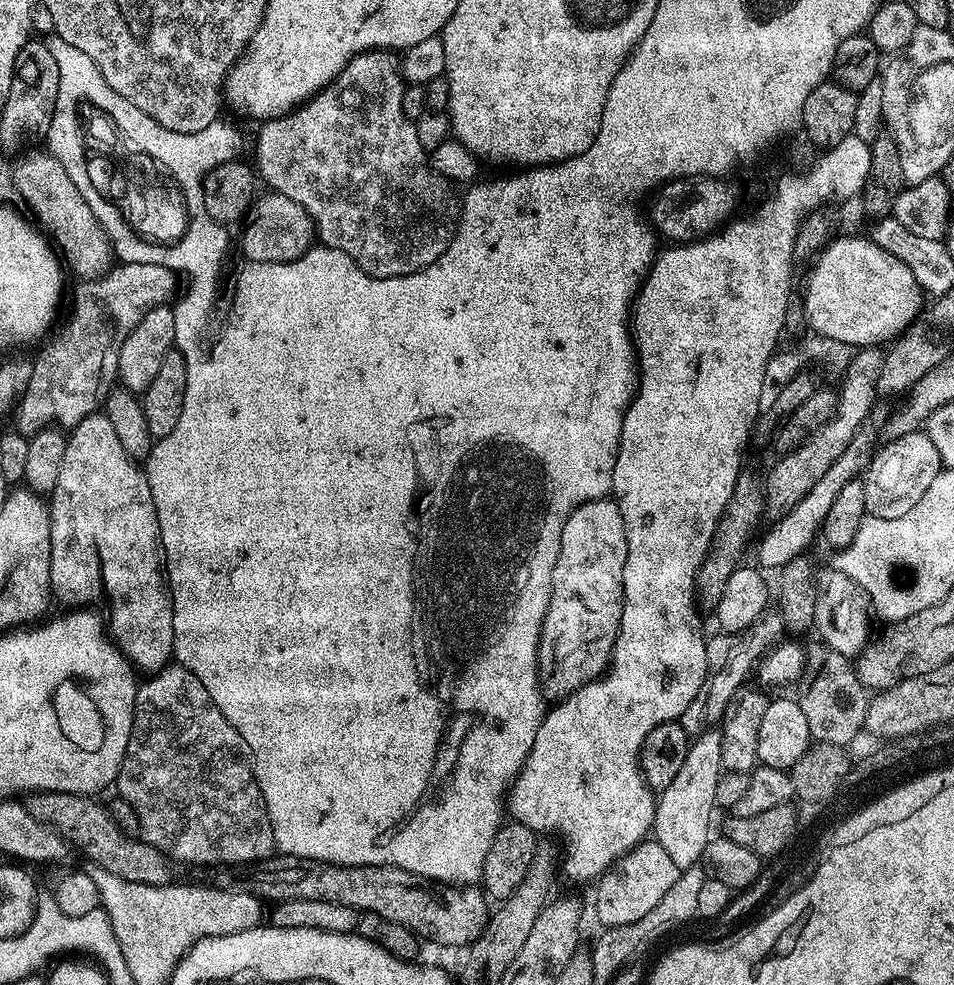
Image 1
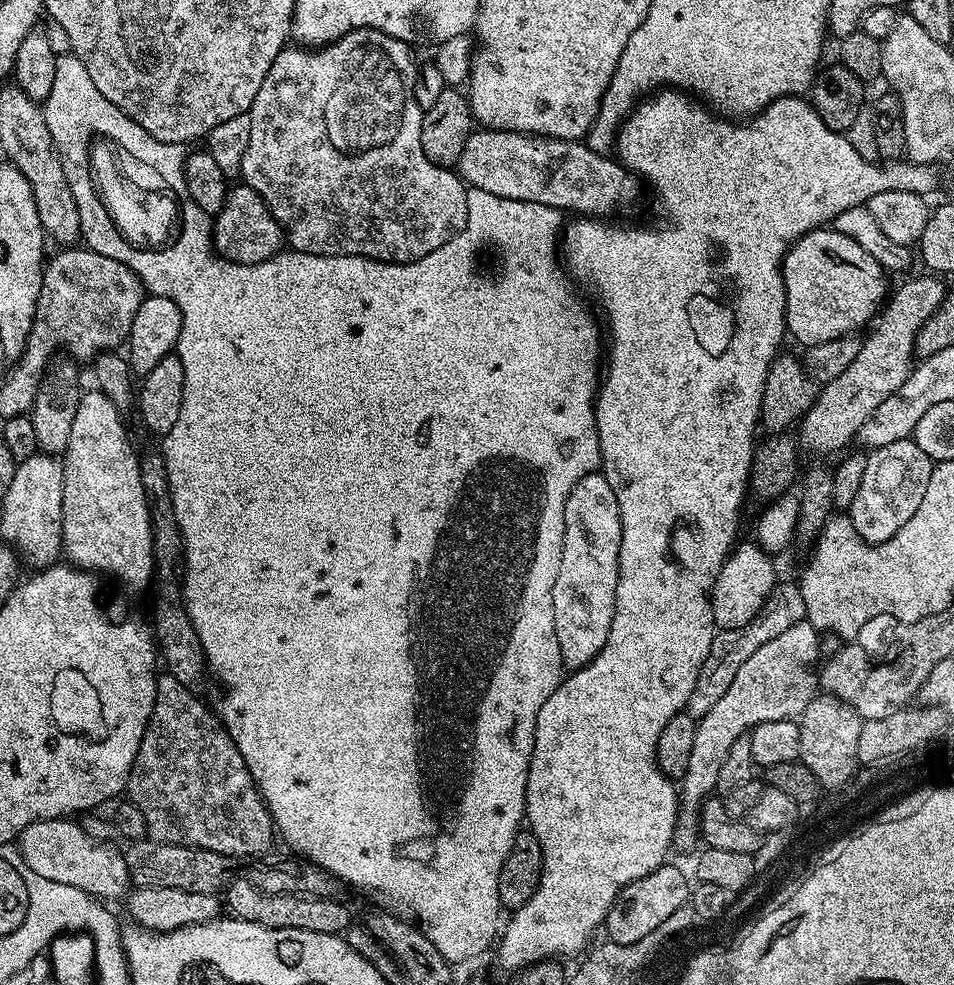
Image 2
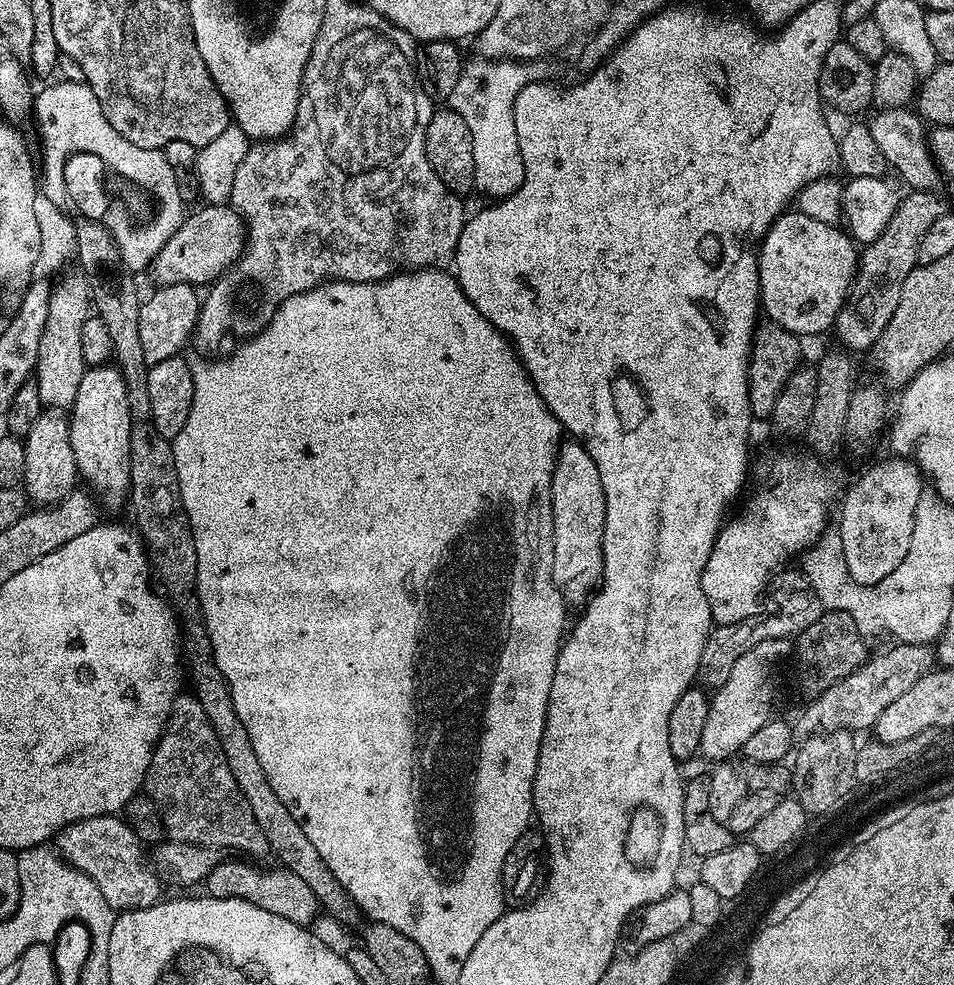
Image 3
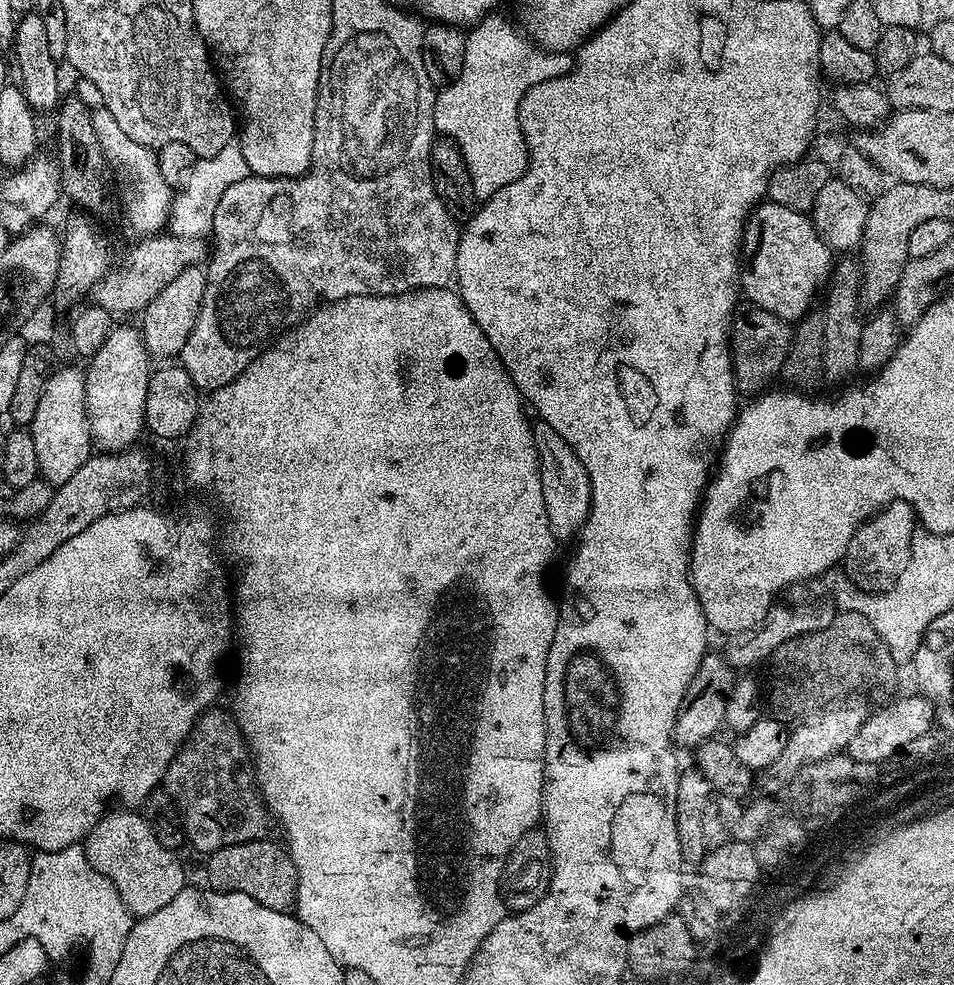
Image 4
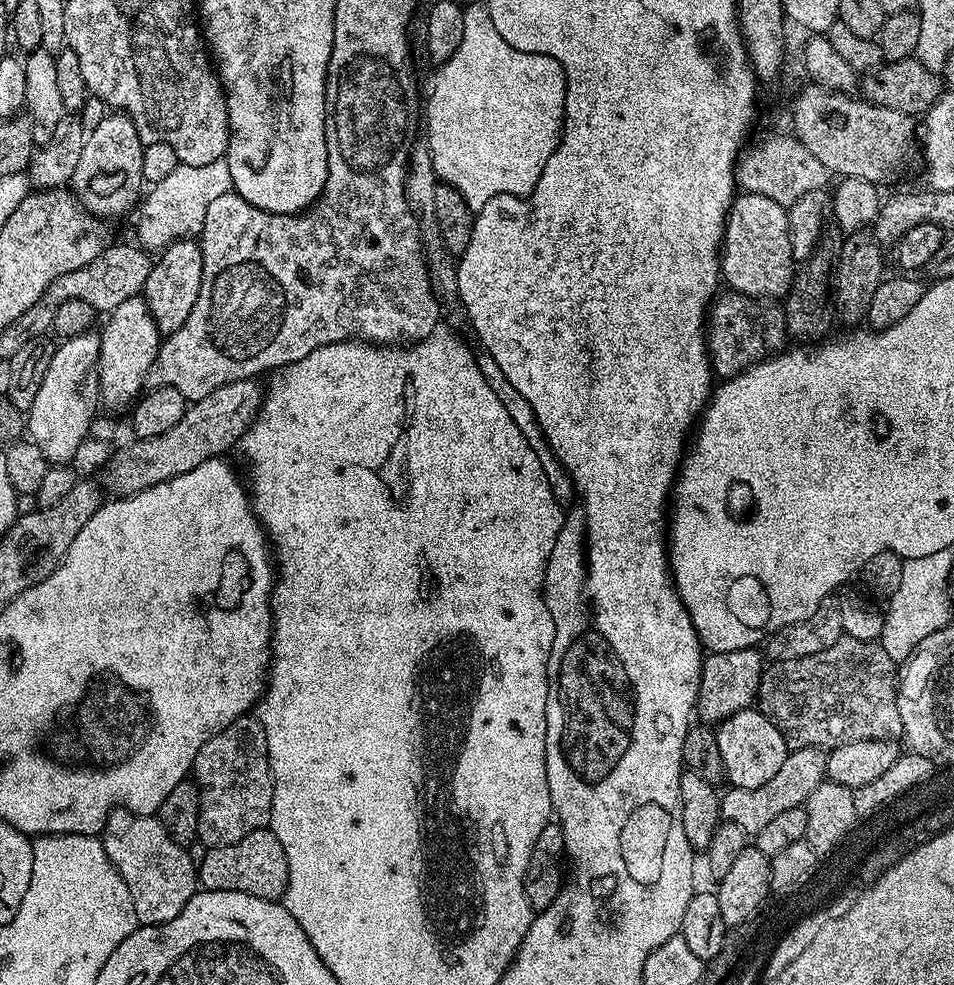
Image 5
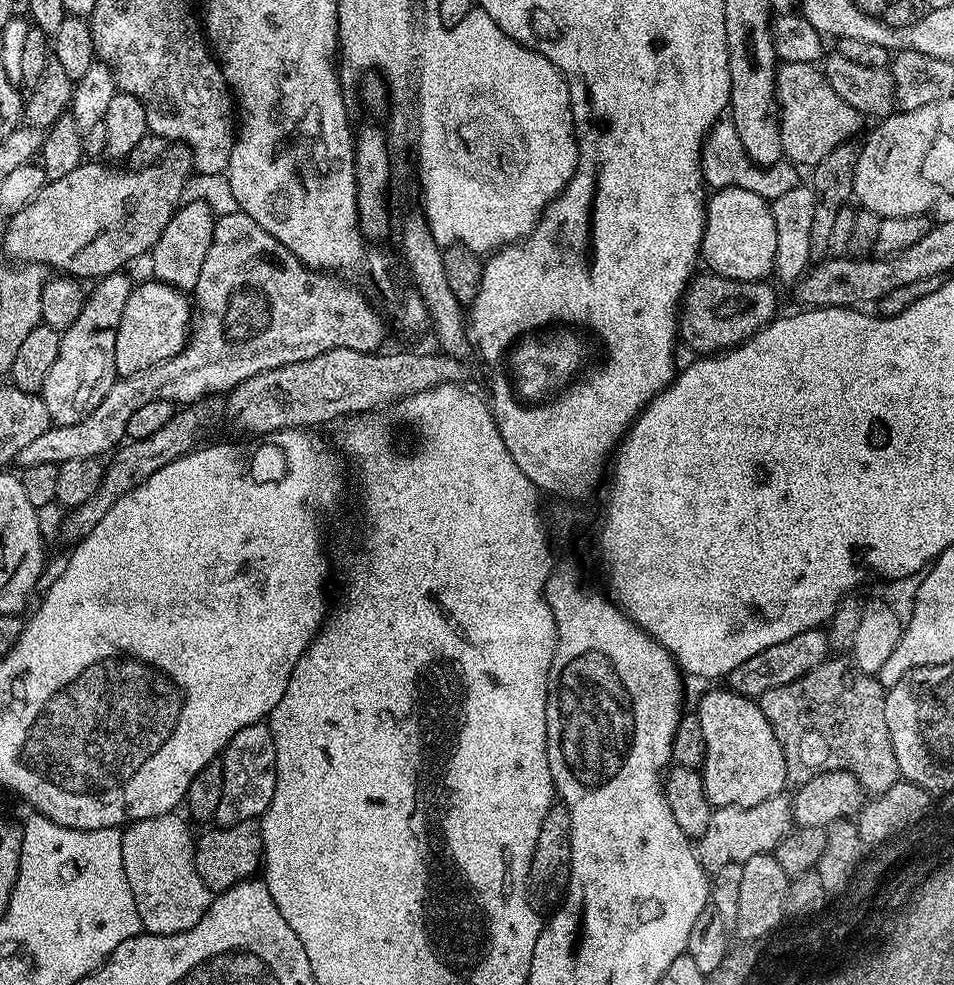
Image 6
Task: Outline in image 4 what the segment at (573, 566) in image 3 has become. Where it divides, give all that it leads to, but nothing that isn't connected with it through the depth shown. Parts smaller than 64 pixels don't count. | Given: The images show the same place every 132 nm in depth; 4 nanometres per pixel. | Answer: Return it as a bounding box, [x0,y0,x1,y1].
[532,419,592,541]

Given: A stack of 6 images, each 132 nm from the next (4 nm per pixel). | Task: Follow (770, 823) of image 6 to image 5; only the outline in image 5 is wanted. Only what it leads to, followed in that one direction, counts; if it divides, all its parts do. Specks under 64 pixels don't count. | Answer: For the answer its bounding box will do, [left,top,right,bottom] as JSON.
[720,746,828,834]

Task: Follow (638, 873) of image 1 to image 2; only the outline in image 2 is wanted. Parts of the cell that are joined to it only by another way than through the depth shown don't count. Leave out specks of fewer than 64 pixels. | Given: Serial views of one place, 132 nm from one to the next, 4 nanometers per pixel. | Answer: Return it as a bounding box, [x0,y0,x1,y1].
[603,862,690,944]

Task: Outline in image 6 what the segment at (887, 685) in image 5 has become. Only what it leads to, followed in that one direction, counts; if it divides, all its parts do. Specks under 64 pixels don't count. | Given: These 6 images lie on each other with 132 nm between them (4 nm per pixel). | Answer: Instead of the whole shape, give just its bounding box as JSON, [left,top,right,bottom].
[758,659,900,793]

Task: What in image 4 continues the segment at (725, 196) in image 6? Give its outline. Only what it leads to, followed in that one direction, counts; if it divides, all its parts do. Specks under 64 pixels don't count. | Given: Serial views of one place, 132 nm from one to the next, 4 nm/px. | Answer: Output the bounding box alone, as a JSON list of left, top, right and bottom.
[740,202,834,322]

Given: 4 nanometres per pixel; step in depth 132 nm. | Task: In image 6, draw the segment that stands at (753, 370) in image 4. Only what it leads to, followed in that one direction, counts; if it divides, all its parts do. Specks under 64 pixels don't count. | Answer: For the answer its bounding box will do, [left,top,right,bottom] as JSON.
[678,274,777,354]

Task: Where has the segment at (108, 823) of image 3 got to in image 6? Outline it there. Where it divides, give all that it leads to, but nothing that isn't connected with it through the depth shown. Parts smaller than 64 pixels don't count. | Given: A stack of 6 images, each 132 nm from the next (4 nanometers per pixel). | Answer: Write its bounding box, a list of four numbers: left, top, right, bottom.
[120,812,214,936]

